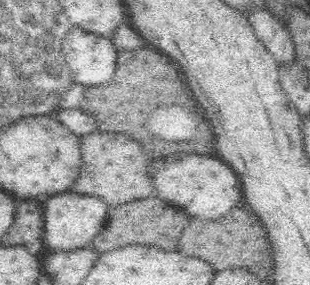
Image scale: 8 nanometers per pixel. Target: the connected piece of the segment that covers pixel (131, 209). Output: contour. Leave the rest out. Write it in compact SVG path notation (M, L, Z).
M147 197L141 201L119 205L115 209L111 207L107 225L97 233L91 249L97 253L105 253L105 251L111 251L111 249L117 249L123 245L131 245L131 243L149 243L149 245L157 245L159 249L165 249L165 251L175 251L181 231L187 227L187 223L189 223L189 217L183 211L177 211L171 205L165 205L157 197Z

